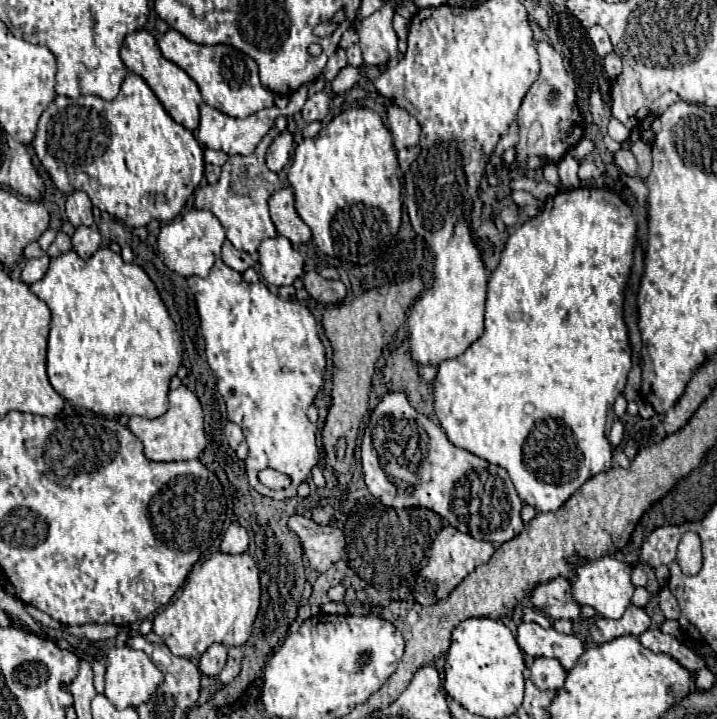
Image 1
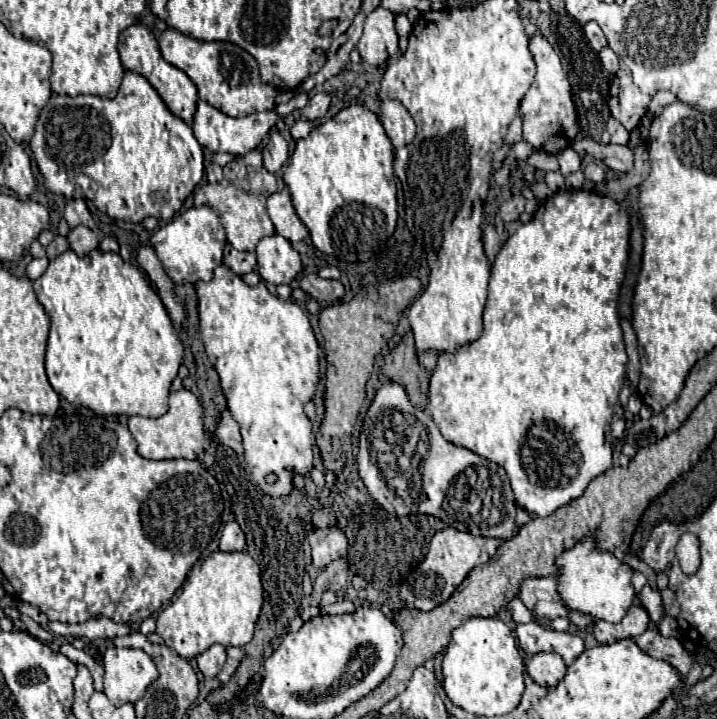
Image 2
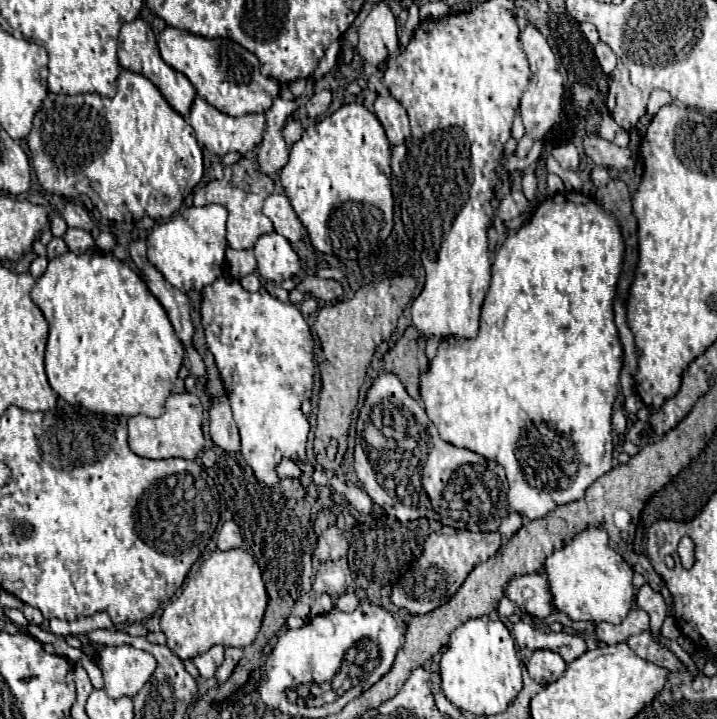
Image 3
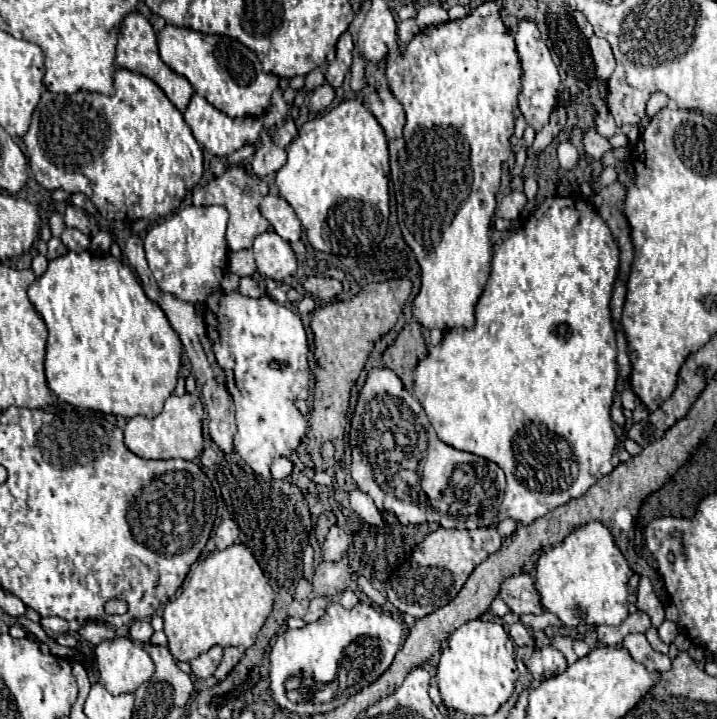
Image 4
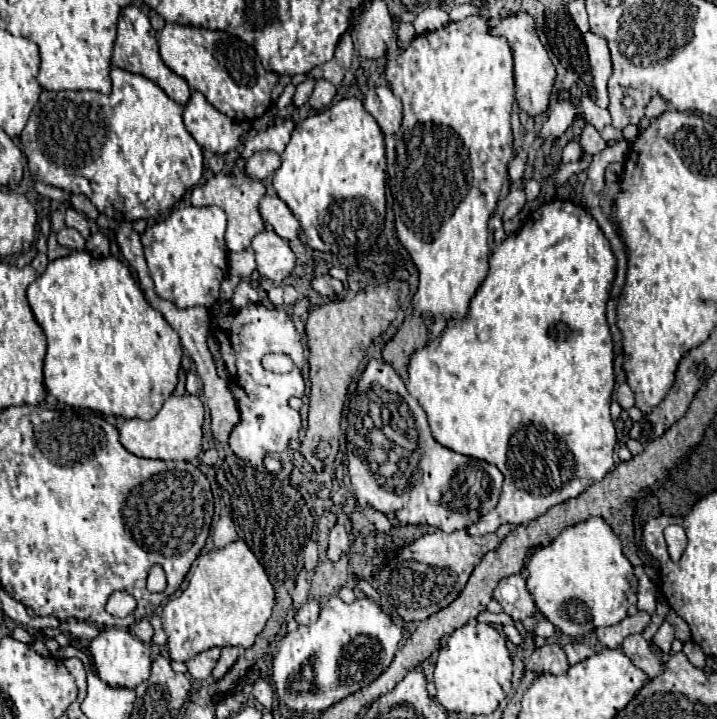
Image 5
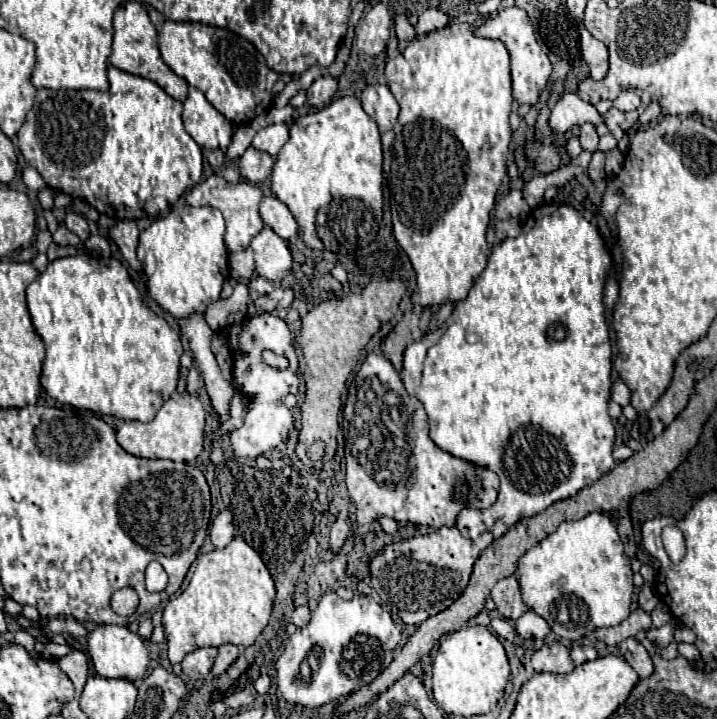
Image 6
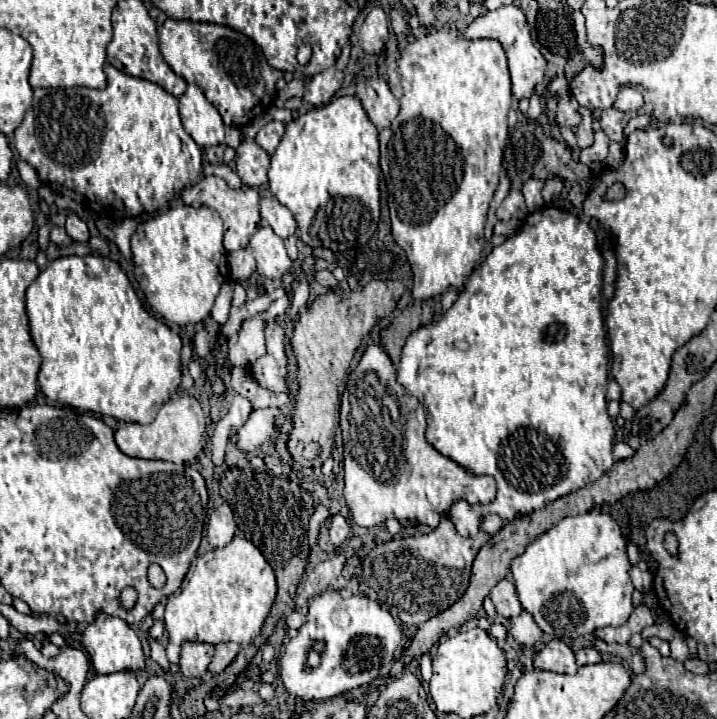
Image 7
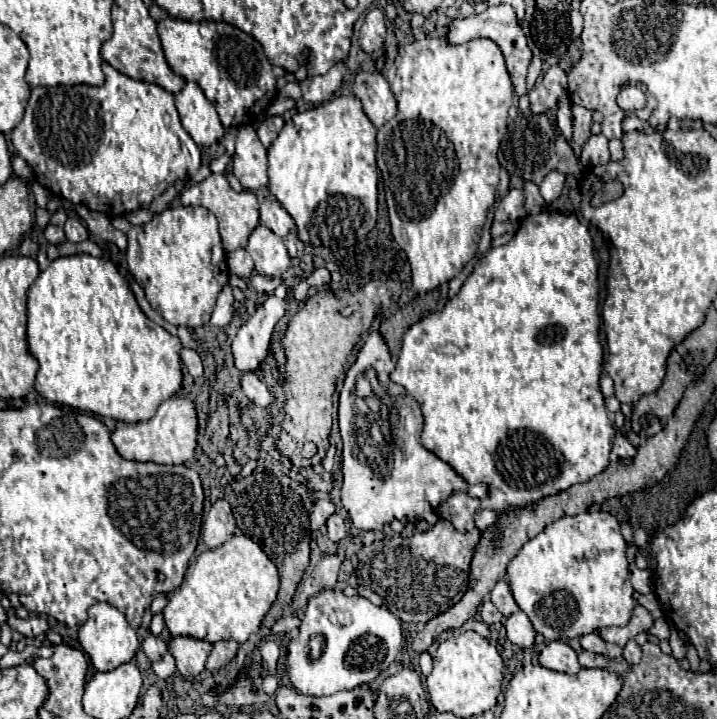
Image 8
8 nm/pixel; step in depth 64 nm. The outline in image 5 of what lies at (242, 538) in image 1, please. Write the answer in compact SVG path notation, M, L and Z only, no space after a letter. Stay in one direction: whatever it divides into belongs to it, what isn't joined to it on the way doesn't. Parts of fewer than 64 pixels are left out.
M220 518L216 528L214 528L214 534L212 534L212 540L218 548L224 548L226 544L234 542L238 538L236 534L236 528L234 528L234 522L230 518Z

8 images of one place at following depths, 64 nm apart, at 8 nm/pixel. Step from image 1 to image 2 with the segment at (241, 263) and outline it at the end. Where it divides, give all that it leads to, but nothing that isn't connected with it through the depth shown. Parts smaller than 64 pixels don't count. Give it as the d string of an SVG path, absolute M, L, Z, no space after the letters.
M226 244L226 248L224 248L224 264L232 272L236 272L238 276L244 276L244 274L254 270L256 254L254 252L238 252L238 250L230 248L230 244Z

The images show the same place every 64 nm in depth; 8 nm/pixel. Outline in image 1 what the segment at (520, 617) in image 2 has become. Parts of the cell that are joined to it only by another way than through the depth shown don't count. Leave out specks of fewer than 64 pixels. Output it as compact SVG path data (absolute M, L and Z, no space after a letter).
M524 606L524 620L528 620L528 622L538 622L538 624L544 626L544 628L550 628L550 626L552 626L552 620L550 620L542 610L534 610L534 608L530 608L530 606Z

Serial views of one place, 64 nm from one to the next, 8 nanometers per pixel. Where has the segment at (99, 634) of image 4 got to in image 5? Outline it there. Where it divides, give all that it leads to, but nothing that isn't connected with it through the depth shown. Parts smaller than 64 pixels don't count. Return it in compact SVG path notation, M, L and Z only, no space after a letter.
M70 618L69 622L62 622L60 630L70 632L70 634L76 636L76 638L88 638L88 640L92 640L94 636L100 634L100 628L98 628L98 626L94 626L94 624L86 624L86 622L79 622L74 618Z

